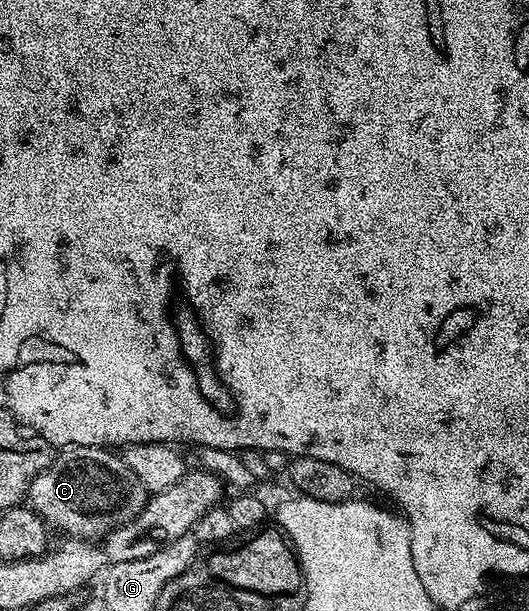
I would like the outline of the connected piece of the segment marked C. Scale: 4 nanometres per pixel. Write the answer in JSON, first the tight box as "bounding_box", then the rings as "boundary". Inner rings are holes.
{"bounding_box":[29,444,147,542],"boundary":[[[77,444],[60,452],[44,472],[33,478],[29,493],[30,507],[52,529],[60,528],[68,537],[95,542],[108,536],[112,528],[129,522],[147,505],[147,489],[125,466],[122,455],[114,456],[110,447]]]}

